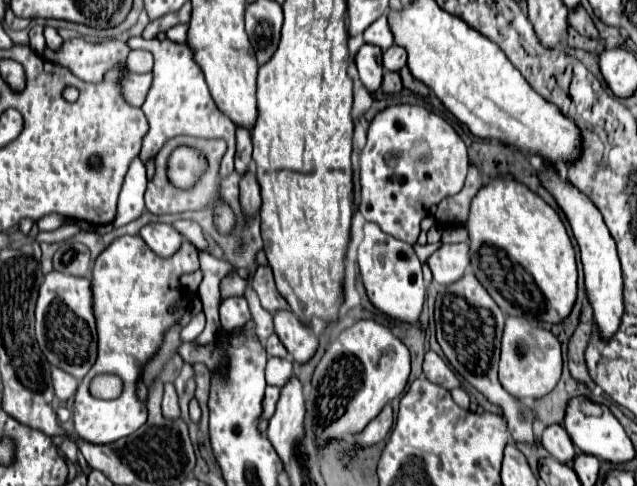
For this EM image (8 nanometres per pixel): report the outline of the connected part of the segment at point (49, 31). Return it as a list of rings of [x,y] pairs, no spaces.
[[[44,26],[44,38],[46,38],[46,46],[52,48],[52,50],[58,50],[58,48],[62,46],[62,38],[60,38],[60,34],[56,32],[56,28]]]

